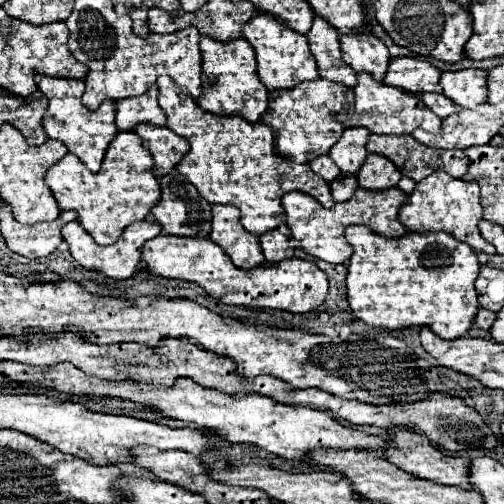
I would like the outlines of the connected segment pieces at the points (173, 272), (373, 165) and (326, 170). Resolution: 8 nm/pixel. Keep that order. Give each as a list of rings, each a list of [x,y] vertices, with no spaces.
[[[159,234],[143,246],[143,260],[147,262],[149,272],[187,280],[199,284],[207,294],[221,300],[223,304],[247,306],[247,308],[271,308],[285,312],[311,312],[327,296],[327,276],[309,260],[281,260],[277,264],[263,264],[253,270],[241,270],[233,266],[231,258],[211,240],[211,238],[177,238],[169,234]]]
[[[369,154],[361,166],[361,172],[357,172],[357,182],[361,188],[369,190],[385,190],[391,186],[397,186],[401,178],[401,172],[389,158],[381,158],[381,154]]]
[[[327,154],[317,156],[313,162],[309,162],[309,166],[311,166],[311,170],[313,170],[315,174],[319,174],[319,176],[321,176],[323,180],[327,180],[327,182],[335,180],[335,178],[341,174],[341,170],[335,166],[335,162],[333,162]]]

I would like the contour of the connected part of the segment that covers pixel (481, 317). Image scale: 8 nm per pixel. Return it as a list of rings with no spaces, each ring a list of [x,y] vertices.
[[[479,308],[479,312],[477,312],[477,318],[475,318],[475,324],[477,324],[479,328],[483,328],[483,330],[489,330],[489,328],[491,328],[491,324],[493,324],[493,320],[495,320],[495,312],[491,312],[491,310],[485,310],[485,308]]]

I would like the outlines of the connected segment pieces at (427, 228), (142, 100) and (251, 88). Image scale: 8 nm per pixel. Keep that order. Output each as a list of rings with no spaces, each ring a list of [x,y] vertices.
[[[433,170],[431,176],[415,184],[415,190],[407,196],[407,202],[399,210],[399,222],[407,226],[411,232],[439,232],[445,230],[469,244],[477,252],[493,254],[495,248],[481,236],[479,220],[483,218],[481,202],[479,202],[479,186],[477,182],[465,182],[445,174],[445,170]]]
[[[151,86],[145,94],[123,98],[121,102],[115,102],[115,124],[119,130],[133,130],[135,124],[147,122],[155,126],[165,126],[167,118],[157,102],[157,86]]]
[[[201,38],[203,54],[203,92],[197,98],[197,104],[213,114],[239,114],[249,122],[257,122],[267,110],[269,92],[261,86],[257,78],[255,54],[245,38],[233,38],[233,42],[217,42],[215,38]]]

